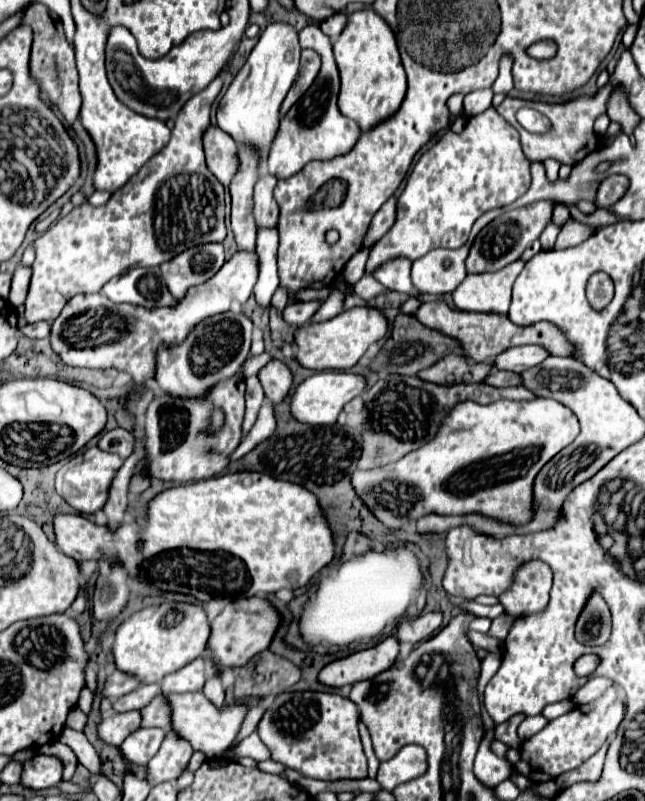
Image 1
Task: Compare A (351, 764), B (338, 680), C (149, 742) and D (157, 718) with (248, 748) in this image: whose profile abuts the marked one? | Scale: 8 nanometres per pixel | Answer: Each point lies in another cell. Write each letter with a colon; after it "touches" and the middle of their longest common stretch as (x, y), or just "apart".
A: touches (264, 743)
B: apart
C: apart
D: apart

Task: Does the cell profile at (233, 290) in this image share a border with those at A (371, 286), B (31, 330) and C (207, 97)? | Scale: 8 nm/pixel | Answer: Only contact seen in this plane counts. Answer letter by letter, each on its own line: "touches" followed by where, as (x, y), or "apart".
A: apart
B: touches (49, 330)
C: touches (73, 297)

